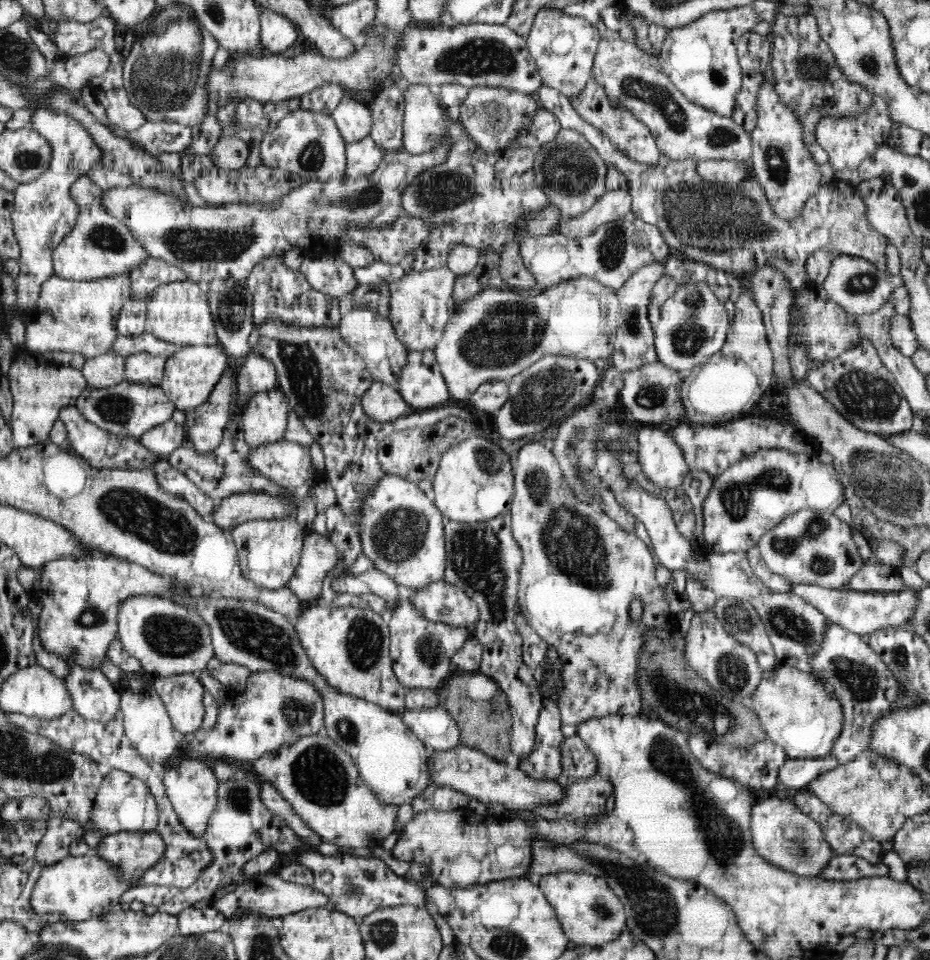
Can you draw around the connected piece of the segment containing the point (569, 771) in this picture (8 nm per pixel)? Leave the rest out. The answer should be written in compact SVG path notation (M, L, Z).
M578 734L564 738L560 746L560 761L562 761L562 776L558 776L556 782L565 787L592 776L599 764L592 749L588 749L588 745Z

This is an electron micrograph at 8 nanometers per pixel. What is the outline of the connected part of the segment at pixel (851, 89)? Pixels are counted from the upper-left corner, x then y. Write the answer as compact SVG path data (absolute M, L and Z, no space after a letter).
M783 3L776 20L771 24L769 37L772 41L770 66L779 102L795 112L803 130L801 140L812 154L812 159L817 164L828 163L827 152L815 140L816 123L826 117L858 114L871 105L872 95L862 83L848 81L832 49L820 36L817 21L807 6Z

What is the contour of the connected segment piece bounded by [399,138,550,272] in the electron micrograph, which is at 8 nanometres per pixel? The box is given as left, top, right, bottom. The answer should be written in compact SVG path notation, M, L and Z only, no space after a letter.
M462 138L456 141L449 154L449 158L440 166L426 170L416 178L414 184L410 184L402 198L403 214L412 214L422 217L430 223L430 238L411 254L406 254L399 266L403 272L420 272L433 268L446 267L448 254L456 243L465 244L484 252L491 248L496 251L496 256L504 250L510 240L514 240L516 224L520 218L527 217L528 213L540 213L548 206L547 194L535 185L535 176L532 170L534 166L536 150L528 147L508 148L500 153L486 153L478 146L475 146L469 138Z

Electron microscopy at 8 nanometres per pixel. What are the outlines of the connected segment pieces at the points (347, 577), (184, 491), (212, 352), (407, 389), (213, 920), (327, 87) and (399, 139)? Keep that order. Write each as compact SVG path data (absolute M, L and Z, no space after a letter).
M364 551L360 552L345 573L334 578L331 587L336 592L354 595L372 592L386 600L389 613L396 608L403 594L390 575L374 567L374 561L364 555Z
M168 460L158 462L152 469L157 470L156 480L164 492L178 499L184 499L202 518L210 518L217 504L207 496L195 482L181 470L174 468Z
M221 345L180 347L167 359L160 387L176 409L189 411L198 408L206 403L218 380L224 376L228 366L227 357Z
M432 350L409 351L396 390L412 411L435 408L449 400L450 391Z
M193 907L180 912L177 936L181 939L186 936L204 934L220 930L224 921L228 920L215 908L202 908L197 910Z
M324 83L312 92L299 96L298 100L296 100L296 108L331 115L334 108L342 102L346 92L342 85Z
M394 84L384 85L368 104L372 113L370 136L386 152L403 145L404 95Z

